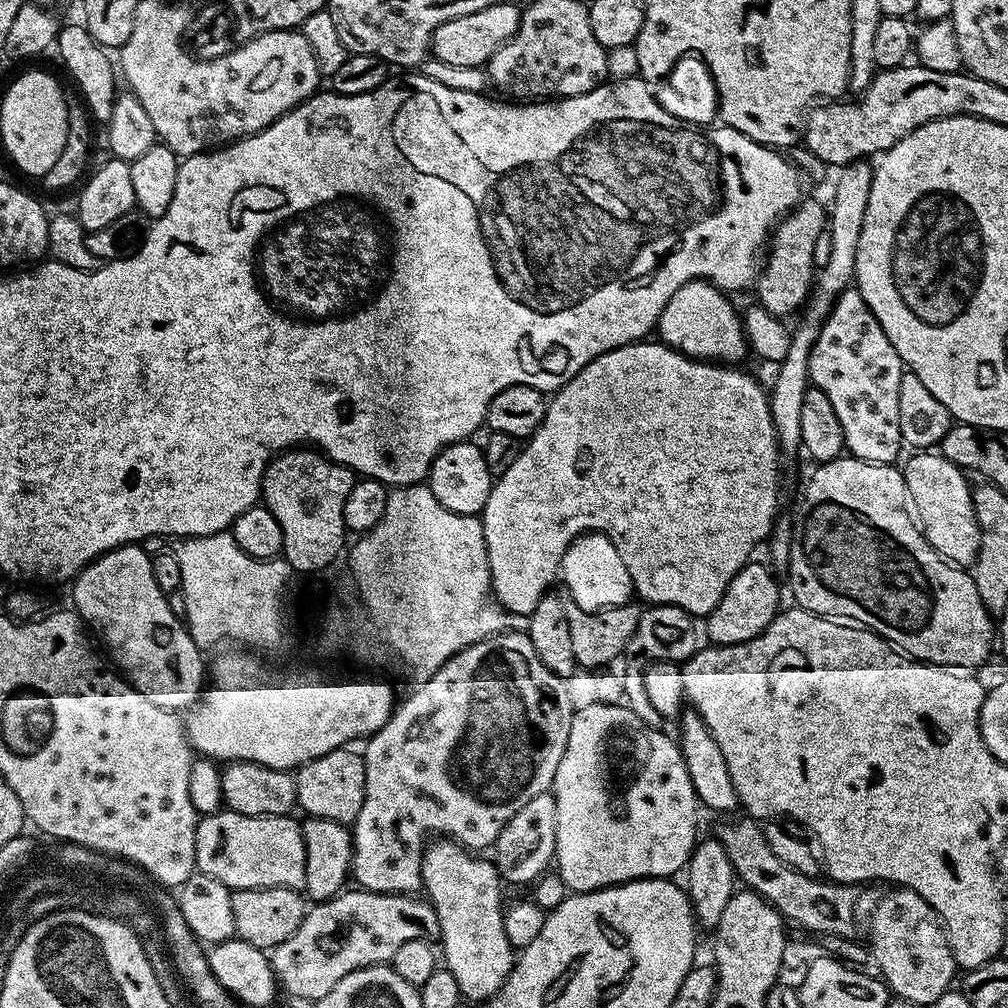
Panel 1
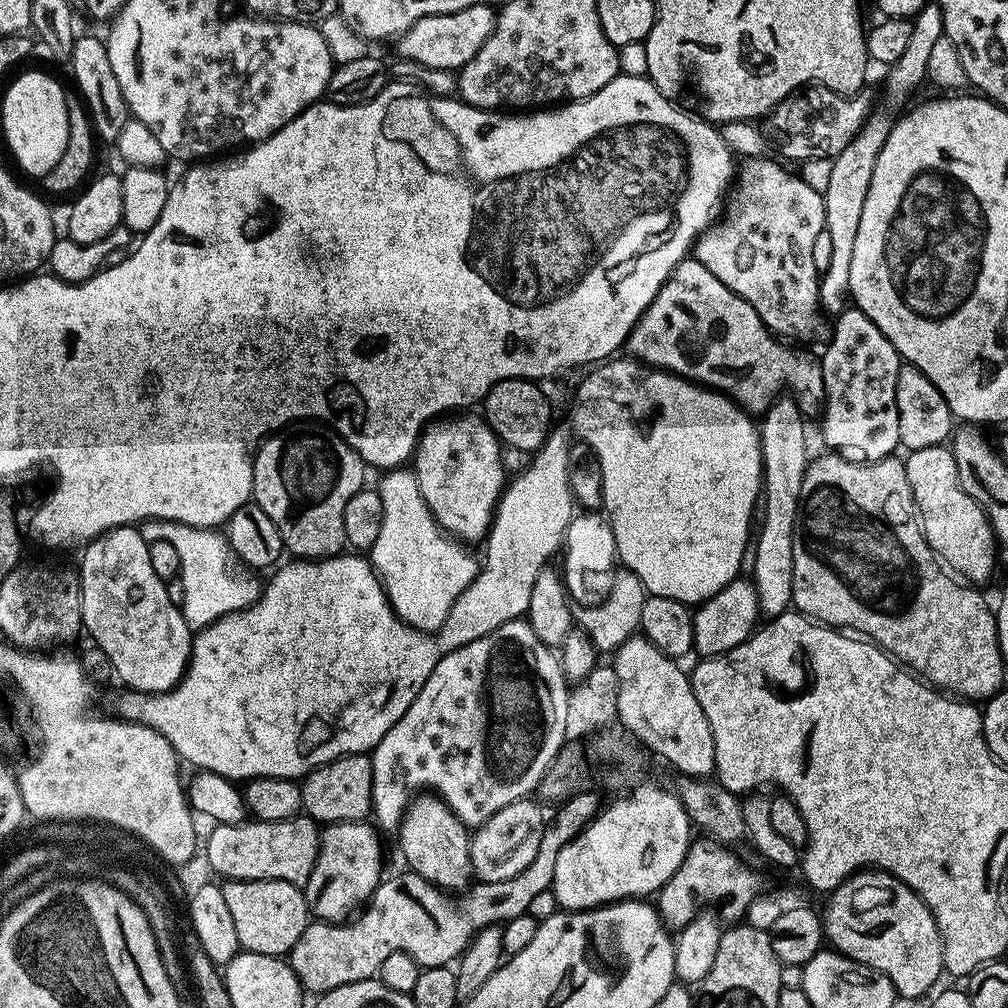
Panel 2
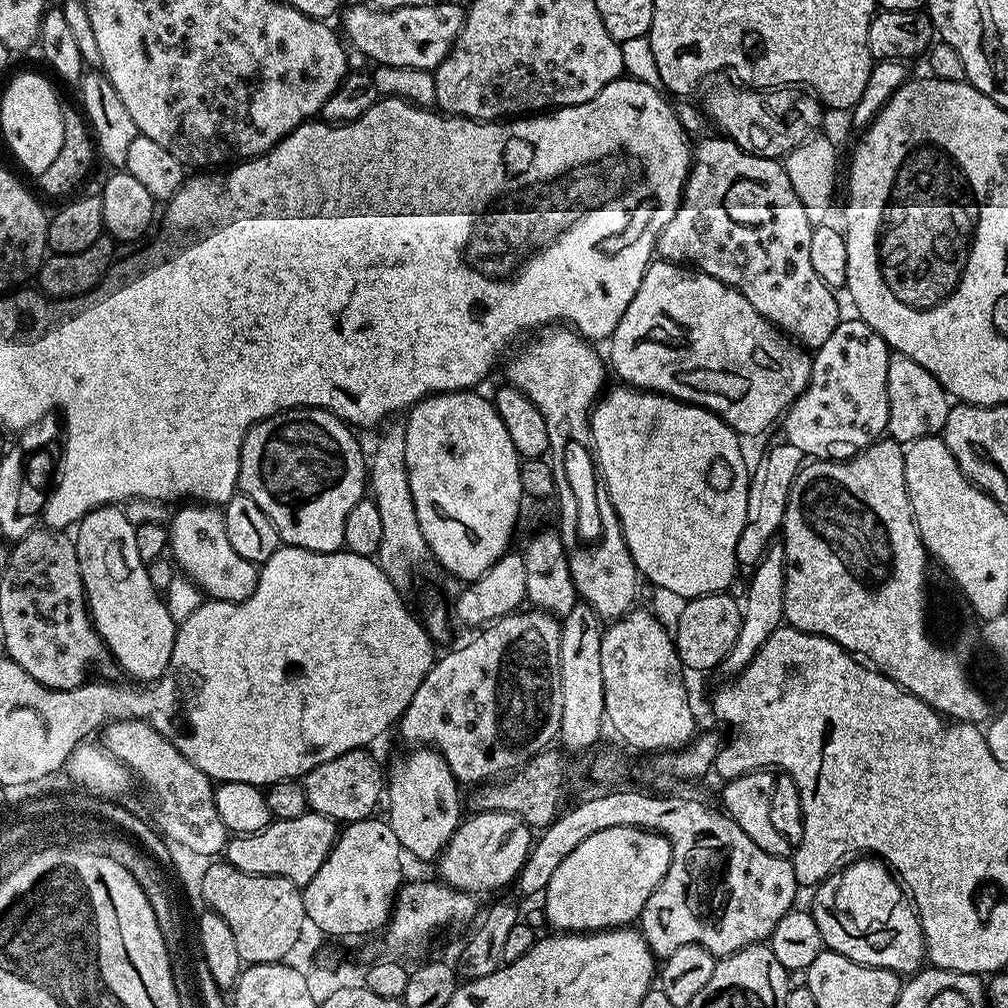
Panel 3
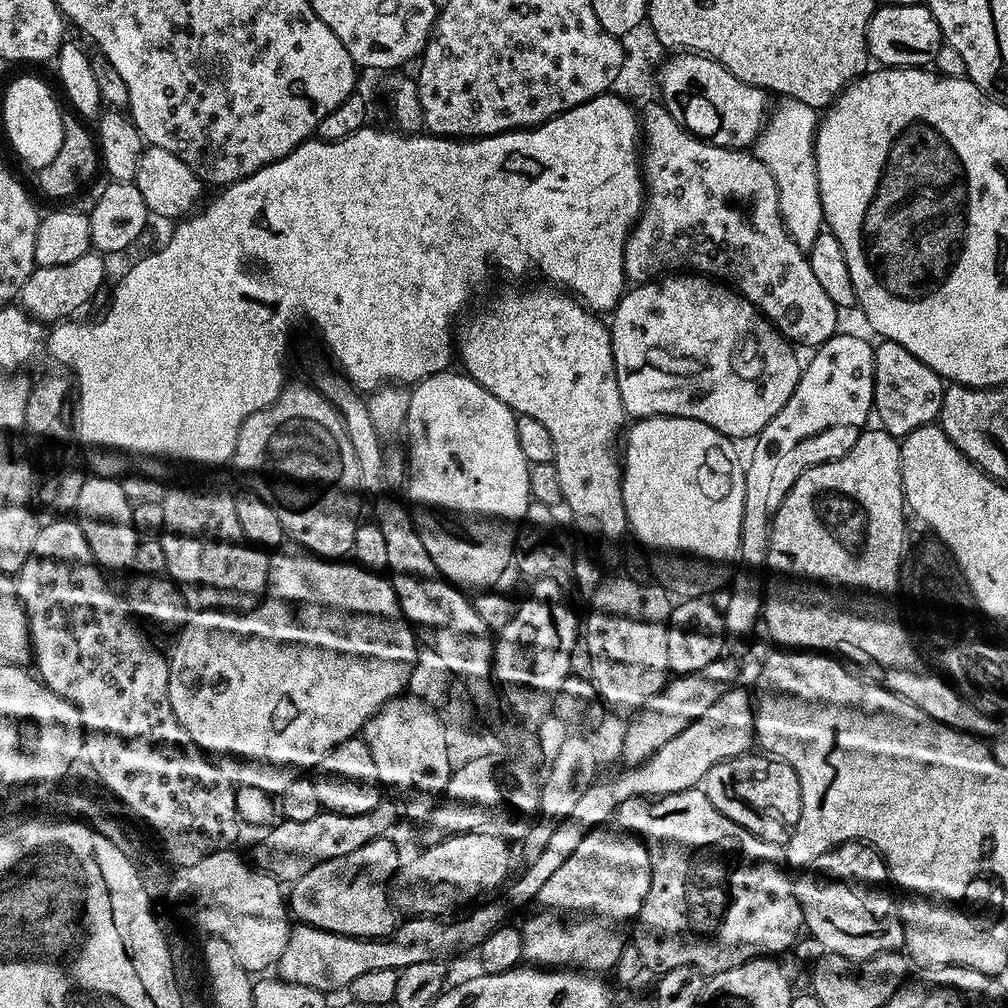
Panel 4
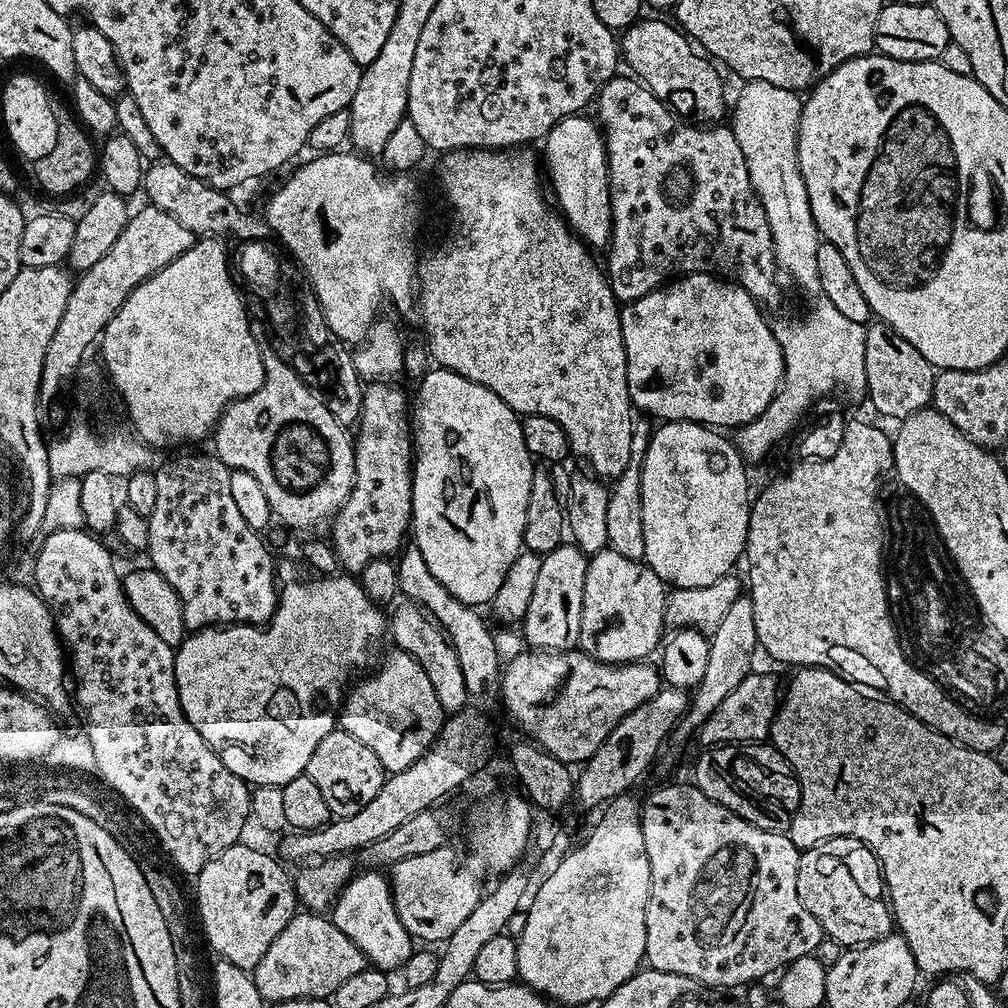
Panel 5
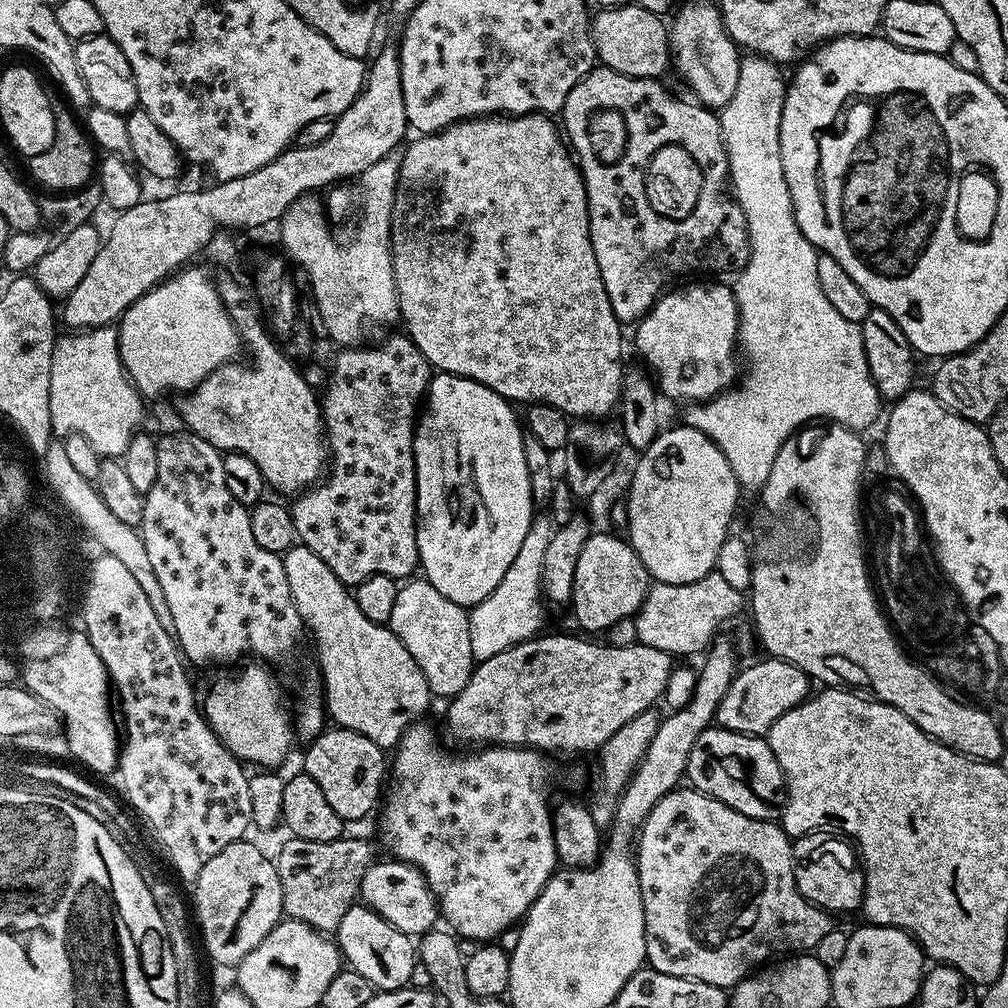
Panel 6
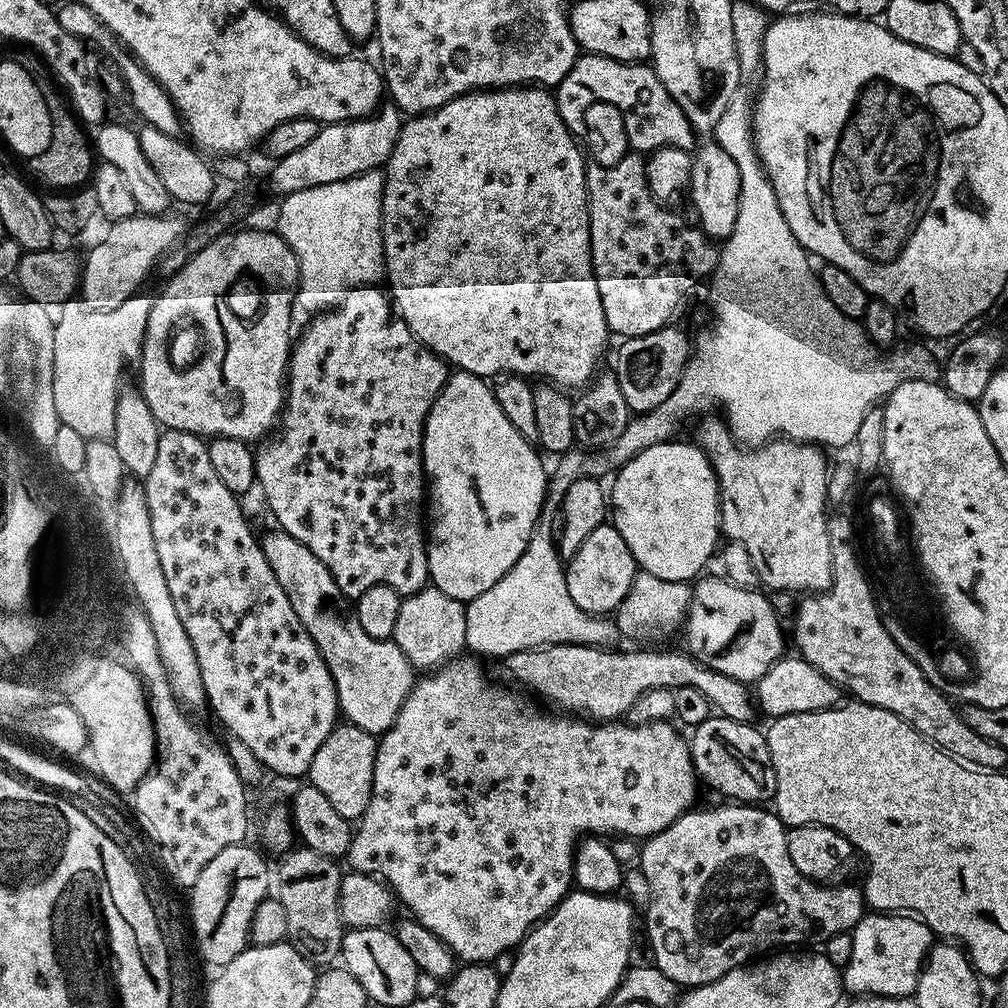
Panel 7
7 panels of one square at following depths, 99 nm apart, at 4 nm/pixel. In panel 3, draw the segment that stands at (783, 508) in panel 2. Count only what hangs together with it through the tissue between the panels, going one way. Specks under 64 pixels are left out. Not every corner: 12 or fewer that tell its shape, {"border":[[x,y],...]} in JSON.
{"border":[[774,542],[743,597],[722,665],[735,678],[784,620],[785,548]]}

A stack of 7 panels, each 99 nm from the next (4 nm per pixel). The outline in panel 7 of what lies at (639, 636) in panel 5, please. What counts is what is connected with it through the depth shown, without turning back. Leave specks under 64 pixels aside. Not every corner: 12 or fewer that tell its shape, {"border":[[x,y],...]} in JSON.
{"border":[[605,522],[567,557],[574,603],[615,613],[637,571],[622,534]]}

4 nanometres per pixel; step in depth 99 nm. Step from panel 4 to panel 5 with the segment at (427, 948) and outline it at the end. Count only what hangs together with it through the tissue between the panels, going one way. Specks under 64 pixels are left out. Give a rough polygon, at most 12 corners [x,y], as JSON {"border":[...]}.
{"border":[[297,911],[254,969],[258,994],[331,998],[368,959]]}

